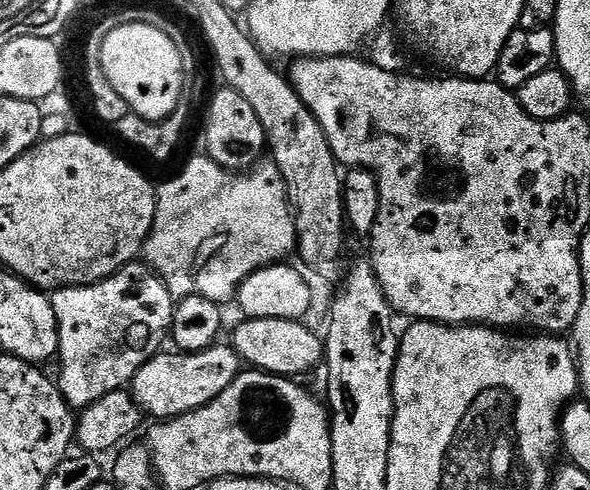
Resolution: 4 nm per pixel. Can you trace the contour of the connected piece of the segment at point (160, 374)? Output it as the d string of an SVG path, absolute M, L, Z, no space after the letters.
M215 343L198 353L158 352L133 376L131 396L153 419L168 419L195 411L218 397L243 371L243 362L228 344Z

